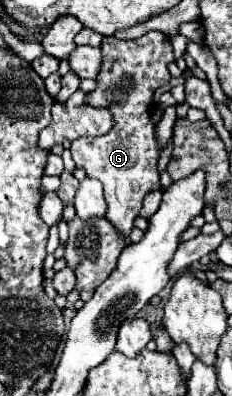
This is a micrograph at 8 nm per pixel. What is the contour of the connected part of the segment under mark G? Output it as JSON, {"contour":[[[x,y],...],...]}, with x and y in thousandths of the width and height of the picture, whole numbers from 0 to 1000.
{"contour":[[[677,76],[616,86],[591,101],[504,101],[487,91],[444,96],[435,126],[435,197],[418,197],[418,222],[384,237],[384,258],[401,258],[401,268],[470,268],[487,278],[496,318],[461,343],[315,354],[306,389],[332,424],[358,424],[384,449],[444,465],[461,556],[530,596],[539,621],[556,621],[573,556],[608,530],[625,490],[694,475],[677,434],[685,369],[668,359],[668,313],[651,308],[651,242],[685,217],[728,212],[737,187],[720,167],[754,152],[754,141],[737,101]]]}

